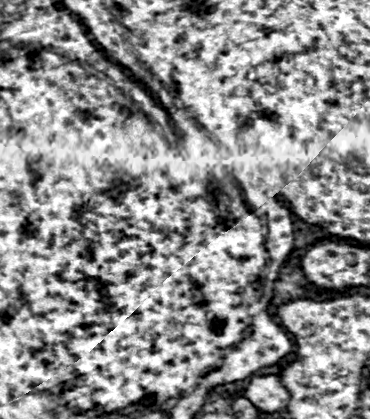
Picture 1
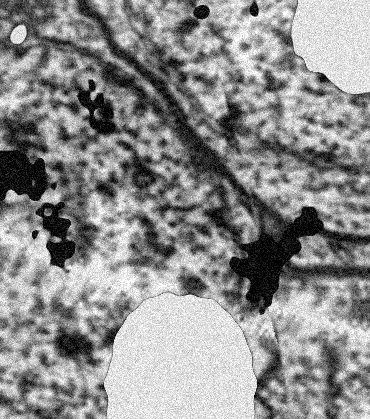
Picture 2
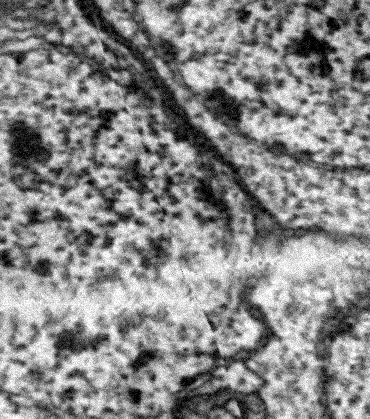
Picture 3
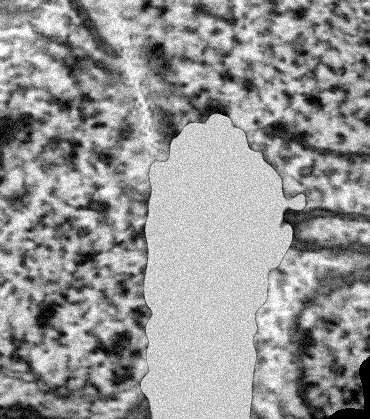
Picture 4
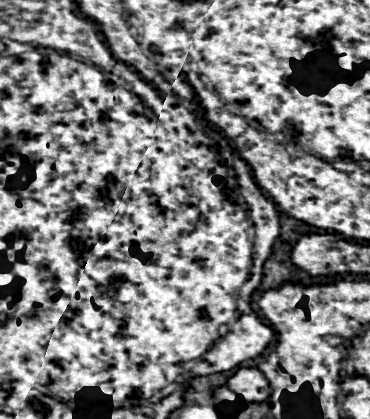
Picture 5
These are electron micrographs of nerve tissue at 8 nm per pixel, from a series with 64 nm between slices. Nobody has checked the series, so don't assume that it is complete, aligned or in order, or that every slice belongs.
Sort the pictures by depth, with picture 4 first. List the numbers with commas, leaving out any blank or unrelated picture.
4, 3, 2, 5, 1

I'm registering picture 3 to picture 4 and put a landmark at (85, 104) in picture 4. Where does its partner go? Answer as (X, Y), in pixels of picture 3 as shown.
(103, 115)

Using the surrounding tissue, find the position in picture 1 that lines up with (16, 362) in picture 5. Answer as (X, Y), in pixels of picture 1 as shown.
(21, 358)

